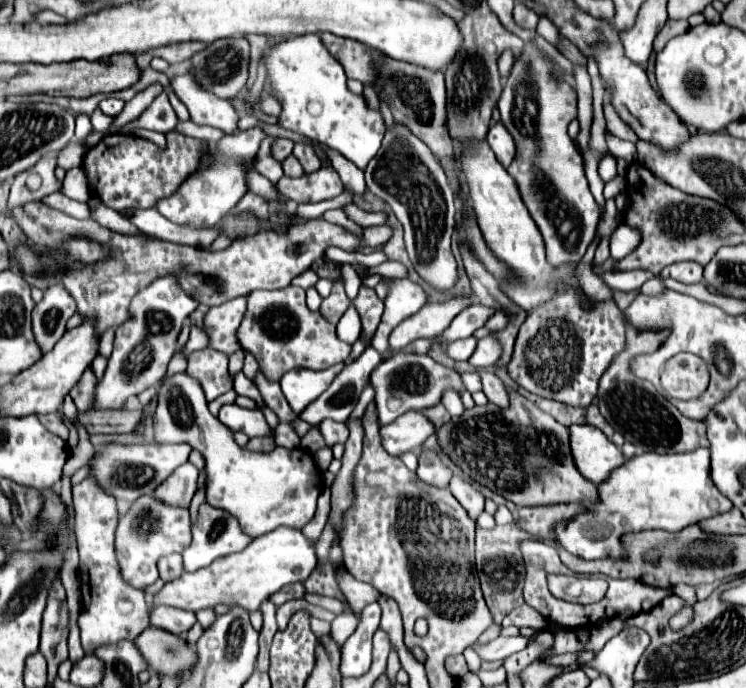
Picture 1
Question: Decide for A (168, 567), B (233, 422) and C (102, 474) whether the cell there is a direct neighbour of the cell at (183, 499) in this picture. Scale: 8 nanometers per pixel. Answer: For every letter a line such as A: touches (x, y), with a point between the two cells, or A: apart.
A: apart
B: apart
C: touches (169, 475)

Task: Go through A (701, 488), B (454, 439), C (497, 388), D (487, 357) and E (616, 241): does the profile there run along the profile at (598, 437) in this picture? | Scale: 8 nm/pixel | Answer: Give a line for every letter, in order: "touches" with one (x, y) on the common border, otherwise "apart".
A: touches (610, 472)
B: touches (574, 462)
C: apart
D: apart
E: apart

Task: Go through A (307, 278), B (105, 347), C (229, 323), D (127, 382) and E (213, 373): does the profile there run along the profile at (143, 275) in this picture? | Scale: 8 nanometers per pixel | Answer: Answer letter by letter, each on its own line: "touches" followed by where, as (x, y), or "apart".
A: touches (298, 275)
B: touches (107, 329)
C: touches (228, 300)
D: touches (148, 286)
E: apart

